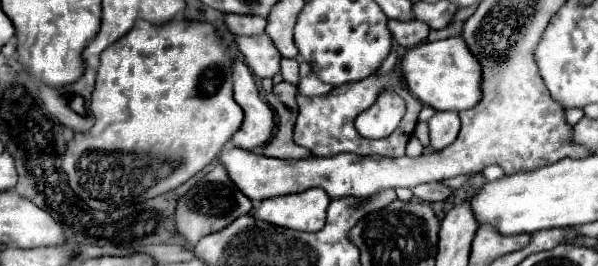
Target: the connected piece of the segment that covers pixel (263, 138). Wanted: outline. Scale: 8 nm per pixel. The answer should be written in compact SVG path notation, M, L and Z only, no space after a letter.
M234 59L232 63L234 63L232 65L234 67L234 75L232 75L234 101L244 111L244 123L234 133L232 141L234 141L236 147L252 151L254 147L264 145L270 139L272 127L274 127L274 113L260 99L260 91L254 83L250 69L240 59Z

